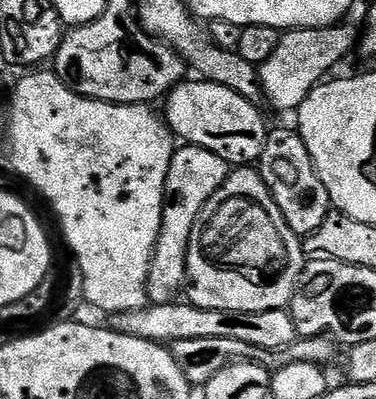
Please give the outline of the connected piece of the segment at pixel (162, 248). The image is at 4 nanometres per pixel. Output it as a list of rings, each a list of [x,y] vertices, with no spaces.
[[[191,145],[177,146],[174,157],[170,161],[170,173],[164,186],[164,212],[162,213],[162,229],[158,233],[158,241],[154,249],[154,257],[148,274],[148,302],[170,303],[176,295],[185,290],[188,281],[186,257],[190,237],[194,233],[194,225],[210,197],[218,193],[220,186],[226,182],[230,174],[230,164],[218,153],[210,149],[202,149]]]

